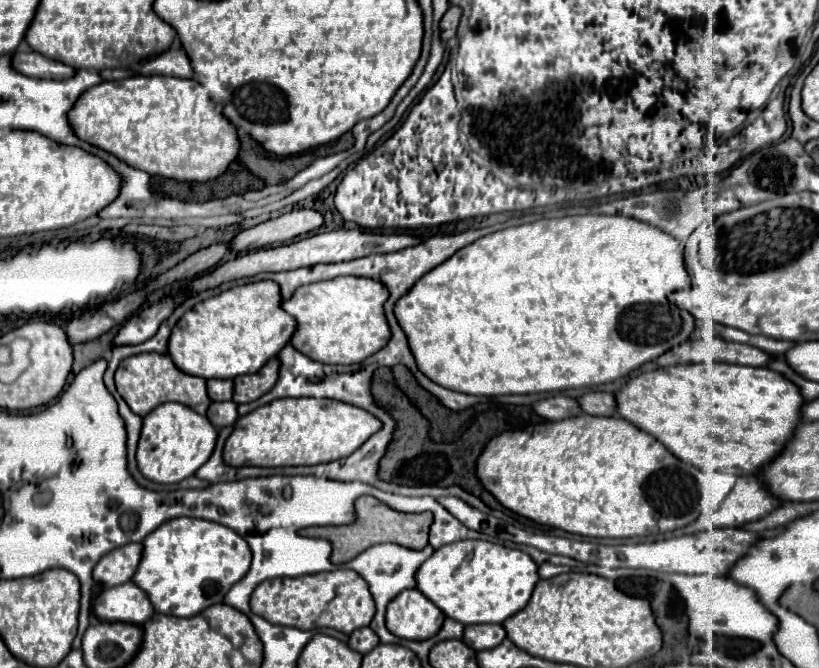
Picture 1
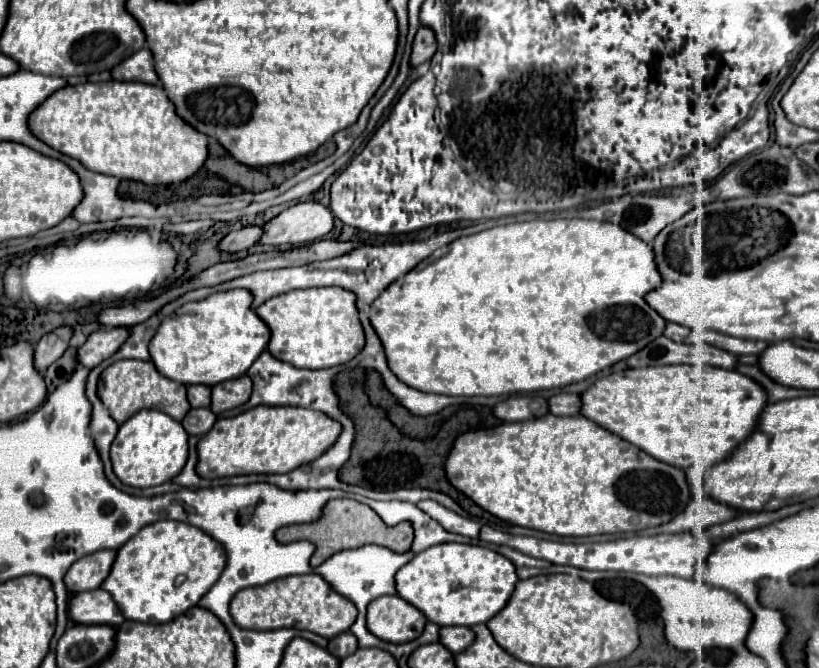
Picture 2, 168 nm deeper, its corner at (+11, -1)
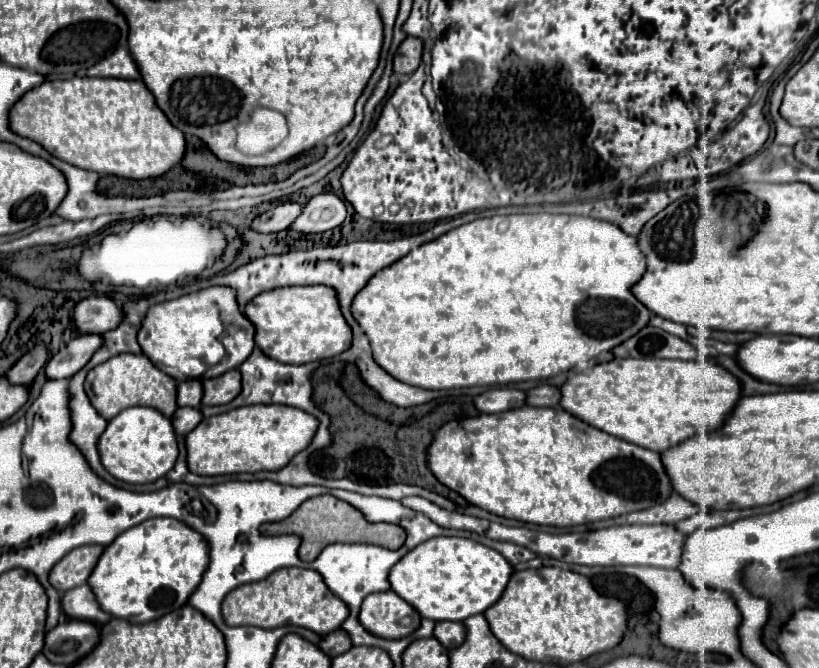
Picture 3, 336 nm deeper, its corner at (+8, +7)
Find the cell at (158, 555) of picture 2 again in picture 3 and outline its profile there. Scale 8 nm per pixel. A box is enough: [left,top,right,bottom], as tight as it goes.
[88,518,208,624]

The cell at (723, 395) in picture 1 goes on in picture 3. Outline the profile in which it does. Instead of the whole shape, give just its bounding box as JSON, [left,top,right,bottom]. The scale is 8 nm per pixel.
[560,358,742,452]

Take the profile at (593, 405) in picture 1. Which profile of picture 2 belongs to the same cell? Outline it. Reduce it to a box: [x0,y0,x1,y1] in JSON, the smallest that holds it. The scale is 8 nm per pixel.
[549,394,581,416]

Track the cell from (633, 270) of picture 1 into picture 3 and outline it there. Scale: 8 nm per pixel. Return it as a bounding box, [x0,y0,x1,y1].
[352,214,650,390]

